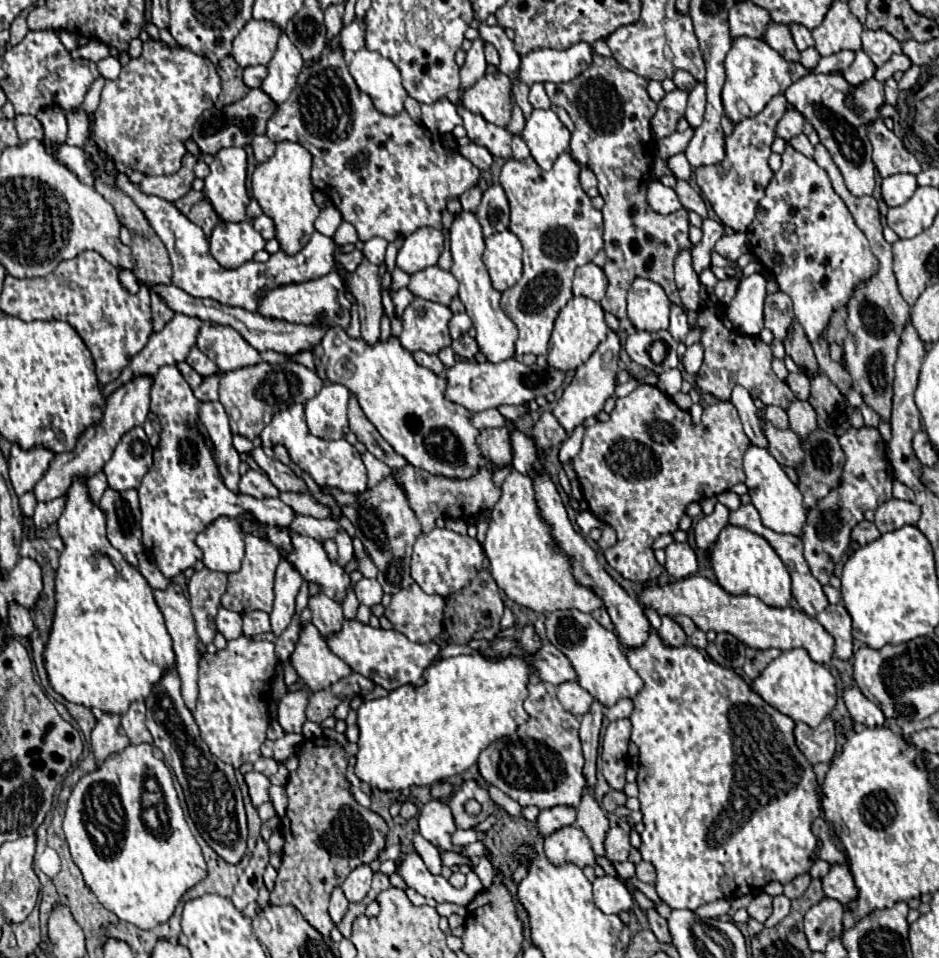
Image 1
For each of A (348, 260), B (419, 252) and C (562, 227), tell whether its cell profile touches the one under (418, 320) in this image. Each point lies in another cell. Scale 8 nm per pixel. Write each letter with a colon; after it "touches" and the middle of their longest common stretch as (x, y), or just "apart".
A: apart
B: apart
C: apart

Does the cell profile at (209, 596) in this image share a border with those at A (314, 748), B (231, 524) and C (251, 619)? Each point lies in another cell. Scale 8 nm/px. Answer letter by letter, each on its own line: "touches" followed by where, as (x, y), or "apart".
A: apart
B: touches (215, 570)
C: apart

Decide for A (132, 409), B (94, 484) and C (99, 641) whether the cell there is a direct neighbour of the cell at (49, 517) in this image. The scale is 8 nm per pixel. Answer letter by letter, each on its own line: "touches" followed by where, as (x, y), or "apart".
A: touches (51, 499)
B: apart
C: touches (62, 509)

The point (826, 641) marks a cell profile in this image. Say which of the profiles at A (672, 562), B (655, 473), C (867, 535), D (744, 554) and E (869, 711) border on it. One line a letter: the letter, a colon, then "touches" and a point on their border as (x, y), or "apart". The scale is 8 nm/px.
A: touches (684, 577)
B: touches (650, 582)
C: apart
D: touches (751, 595)
E: apart

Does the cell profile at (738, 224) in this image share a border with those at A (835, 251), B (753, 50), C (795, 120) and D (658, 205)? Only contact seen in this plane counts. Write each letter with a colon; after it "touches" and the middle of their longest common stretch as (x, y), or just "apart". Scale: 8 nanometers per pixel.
A: touches (755, 212)
B: touches (760, 111)
C: touches (779, 120)
D: apart

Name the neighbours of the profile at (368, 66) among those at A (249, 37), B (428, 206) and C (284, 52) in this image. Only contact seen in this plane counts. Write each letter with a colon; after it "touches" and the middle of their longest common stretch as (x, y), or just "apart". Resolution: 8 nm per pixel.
A: apart
B: touches (369, 95)
C: apart

